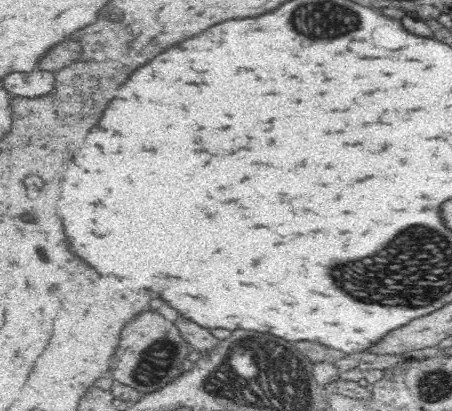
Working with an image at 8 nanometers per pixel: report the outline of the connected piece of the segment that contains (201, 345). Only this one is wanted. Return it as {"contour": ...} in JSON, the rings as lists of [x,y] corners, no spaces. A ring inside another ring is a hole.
{"contour":[[[154,296],[154,298],[150,300],[150,306],[158,306],[158,304],[162,306],[162,312],[176,322],[176,326],[178,326],[180,332],[182,332],[182,338],[190,343],[192,349],[205,353],[220,342],[208,328],[204,328],[204,326],[196,324],[194,320],[182,316],[176,308],[172,308],[170,304],[166,304],[160,296]]]}

